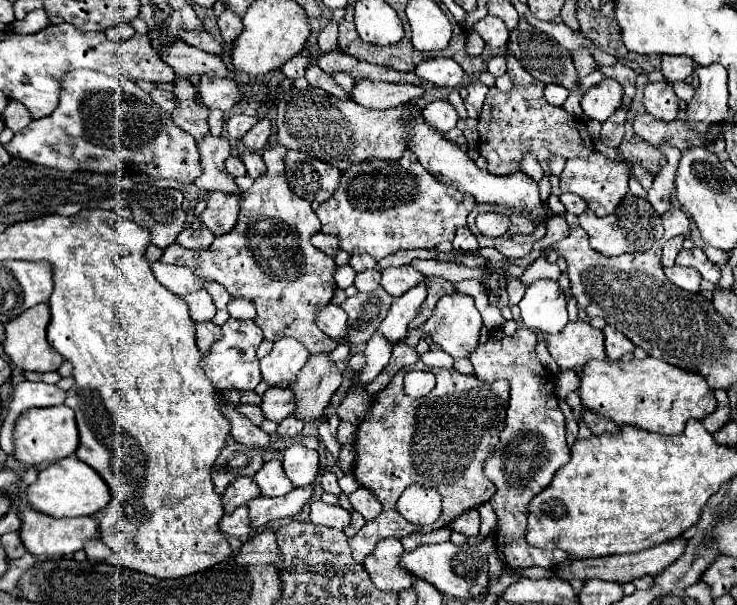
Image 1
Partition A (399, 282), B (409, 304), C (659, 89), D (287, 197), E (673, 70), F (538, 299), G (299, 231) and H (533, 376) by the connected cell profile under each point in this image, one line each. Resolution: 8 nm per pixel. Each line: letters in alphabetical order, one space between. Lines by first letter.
A
B
C
D G
E
F
H

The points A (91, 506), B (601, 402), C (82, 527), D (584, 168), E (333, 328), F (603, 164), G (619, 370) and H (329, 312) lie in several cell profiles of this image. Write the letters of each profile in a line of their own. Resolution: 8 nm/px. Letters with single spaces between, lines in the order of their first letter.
A
B G
C
D F
E H

